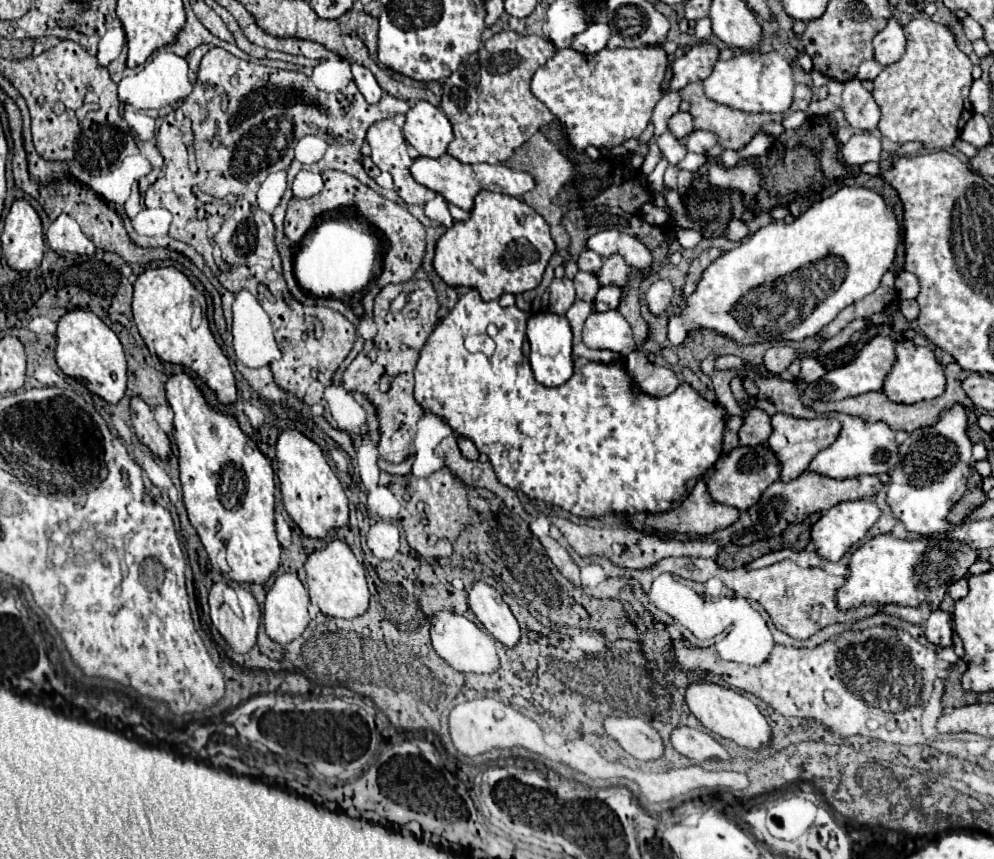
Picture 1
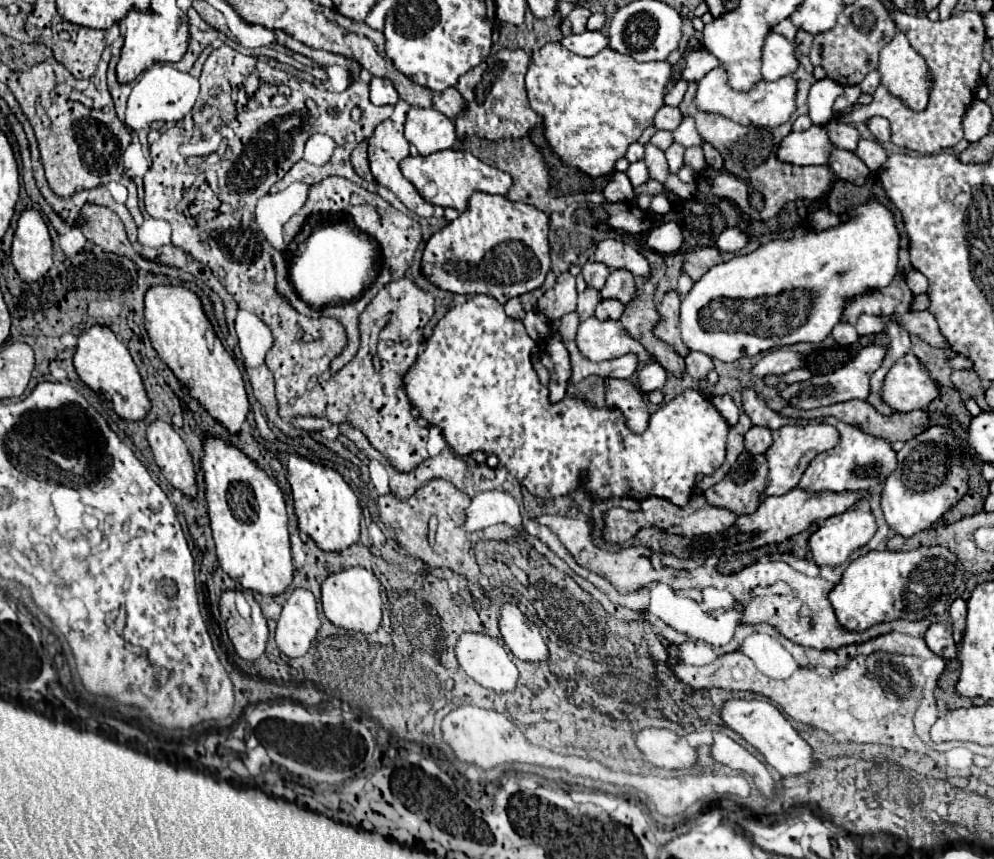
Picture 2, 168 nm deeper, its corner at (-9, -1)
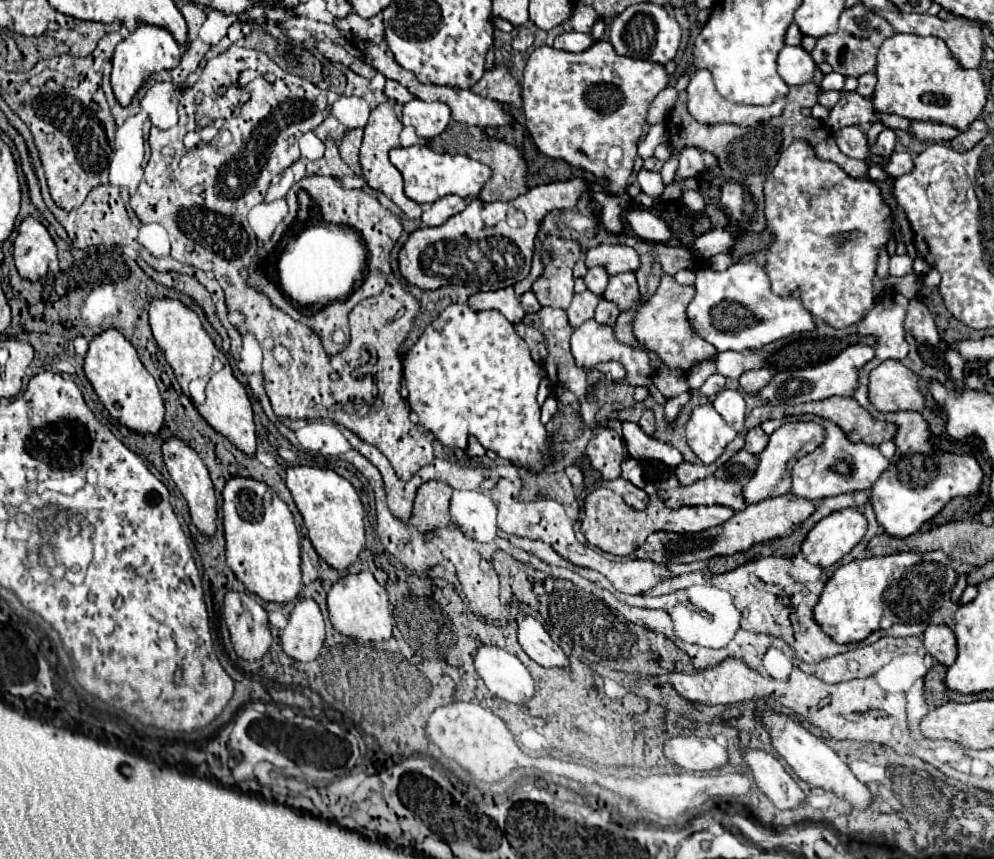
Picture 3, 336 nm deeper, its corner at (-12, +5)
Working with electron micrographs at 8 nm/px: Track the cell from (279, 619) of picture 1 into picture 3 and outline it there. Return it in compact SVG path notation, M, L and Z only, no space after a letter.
M312 599L296 603L286 629L282 631L284 653L300 663L318 659L324 647L324 617Z

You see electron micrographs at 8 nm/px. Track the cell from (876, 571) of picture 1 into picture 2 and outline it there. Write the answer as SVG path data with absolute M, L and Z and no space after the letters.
M941 545L919 547L913 551L869 551L845 569L841 583L829 593L837 619L843 627L865 631L881 621L897 617L919 621L931 615L943 615L949 607L949 597L965 581L965 567L959 557Z

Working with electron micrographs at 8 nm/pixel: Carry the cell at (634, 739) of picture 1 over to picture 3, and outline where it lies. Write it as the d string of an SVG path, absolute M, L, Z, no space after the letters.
M674 737L664 743L670 761L686 771L714 771L728 763L728 749L710 737Z

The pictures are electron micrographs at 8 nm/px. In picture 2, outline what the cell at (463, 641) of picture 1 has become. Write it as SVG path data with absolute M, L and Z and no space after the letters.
M463 631L455 643L455 657L463 671L479 685L493 691L513 691L517 667L505 647L485 633Z

